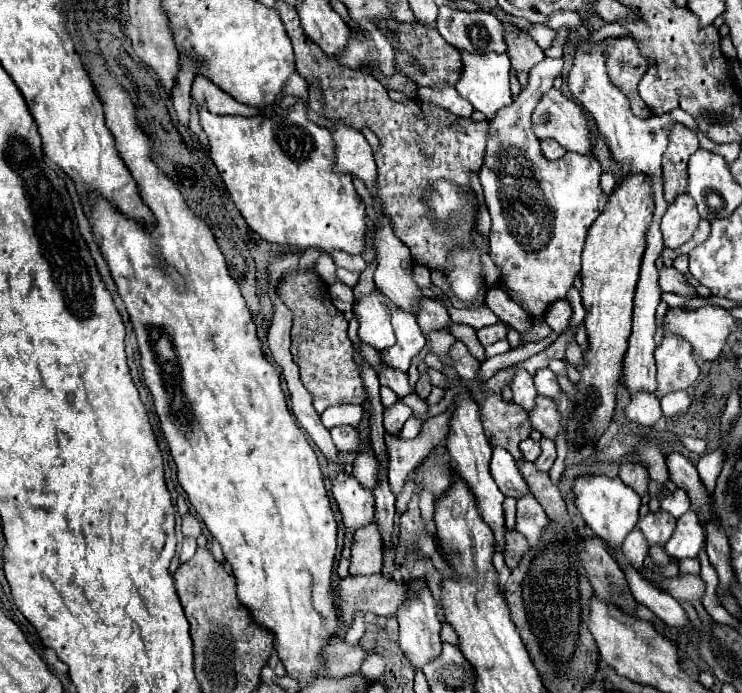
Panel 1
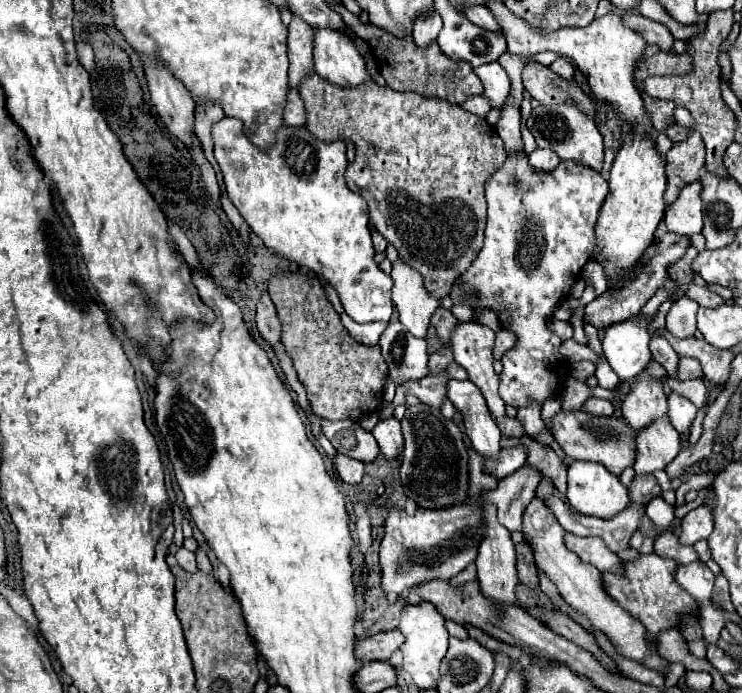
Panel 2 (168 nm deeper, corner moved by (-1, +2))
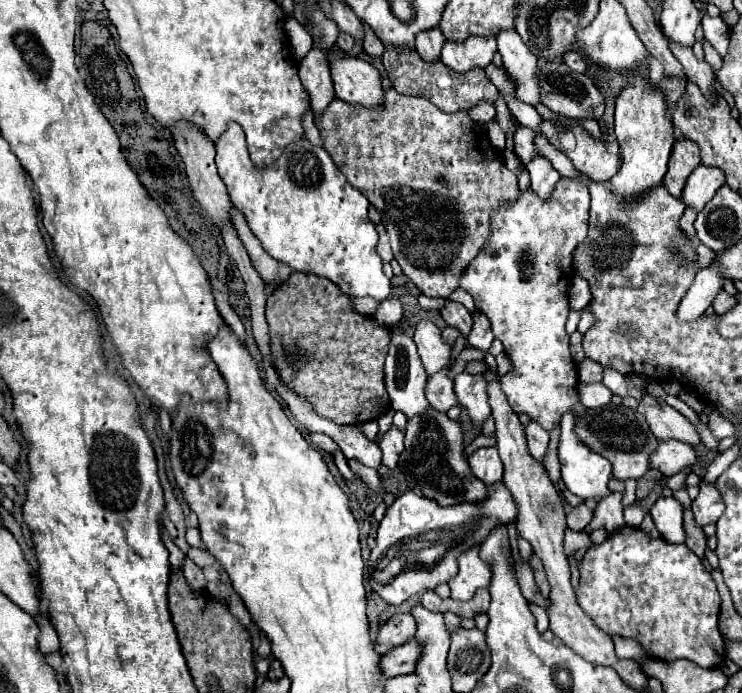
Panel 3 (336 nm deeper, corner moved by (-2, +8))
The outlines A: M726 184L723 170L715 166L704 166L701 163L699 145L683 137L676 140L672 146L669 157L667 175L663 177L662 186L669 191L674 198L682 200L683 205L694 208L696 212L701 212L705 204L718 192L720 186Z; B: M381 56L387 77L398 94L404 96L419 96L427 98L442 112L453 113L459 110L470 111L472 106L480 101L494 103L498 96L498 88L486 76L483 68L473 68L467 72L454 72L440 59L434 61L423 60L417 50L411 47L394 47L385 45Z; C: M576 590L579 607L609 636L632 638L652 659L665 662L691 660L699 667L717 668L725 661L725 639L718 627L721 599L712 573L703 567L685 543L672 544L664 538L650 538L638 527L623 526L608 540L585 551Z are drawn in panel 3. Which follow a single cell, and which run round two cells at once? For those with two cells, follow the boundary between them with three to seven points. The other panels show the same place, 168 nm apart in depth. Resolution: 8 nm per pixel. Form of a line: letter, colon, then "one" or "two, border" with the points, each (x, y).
A: two, border (700, 162), (686, 178), (680, 199)
B: one
C: one

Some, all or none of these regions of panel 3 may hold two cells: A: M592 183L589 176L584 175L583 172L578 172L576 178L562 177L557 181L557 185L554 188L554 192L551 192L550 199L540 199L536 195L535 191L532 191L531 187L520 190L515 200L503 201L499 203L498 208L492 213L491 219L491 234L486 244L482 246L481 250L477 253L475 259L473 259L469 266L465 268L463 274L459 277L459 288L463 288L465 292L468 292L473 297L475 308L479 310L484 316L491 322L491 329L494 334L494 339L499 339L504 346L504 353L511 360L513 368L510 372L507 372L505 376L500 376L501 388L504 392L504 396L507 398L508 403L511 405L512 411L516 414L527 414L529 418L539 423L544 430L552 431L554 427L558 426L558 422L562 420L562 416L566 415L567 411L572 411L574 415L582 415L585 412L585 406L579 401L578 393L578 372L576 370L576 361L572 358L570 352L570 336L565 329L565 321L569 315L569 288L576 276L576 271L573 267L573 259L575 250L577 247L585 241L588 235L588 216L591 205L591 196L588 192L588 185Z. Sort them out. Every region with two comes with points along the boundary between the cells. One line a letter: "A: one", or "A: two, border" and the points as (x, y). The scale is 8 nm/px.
A: one

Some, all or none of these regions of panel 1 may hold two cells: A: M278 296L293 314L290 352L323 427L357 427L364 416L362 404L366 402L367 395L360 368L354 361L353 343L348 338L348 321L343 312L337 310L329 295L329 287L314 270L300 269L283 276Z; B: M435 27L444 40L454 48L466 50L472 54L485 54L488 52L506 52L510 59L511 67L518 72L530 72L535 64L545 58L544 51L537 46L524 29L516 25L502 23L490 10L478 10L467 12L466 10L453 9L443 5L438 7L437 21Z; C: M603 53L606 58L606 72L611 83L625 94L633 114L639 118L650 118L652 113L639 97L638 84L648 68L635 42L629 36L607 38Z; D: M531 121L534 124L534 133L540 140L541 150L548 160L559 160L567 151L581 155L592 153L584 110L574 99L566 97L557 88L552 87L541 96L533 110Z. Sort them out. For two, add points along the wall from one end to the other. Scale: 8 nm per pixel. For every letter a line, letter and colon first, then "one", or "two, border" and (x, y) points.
A: two, border (361, 405), (352, 403), (335, 404), (329, 406), (320, 415)
B: two, border (503, 24), (502, 33), (506, 51)
C: one
D: two, border (540, 141), (548, 137), (560, 143), (567, 150)

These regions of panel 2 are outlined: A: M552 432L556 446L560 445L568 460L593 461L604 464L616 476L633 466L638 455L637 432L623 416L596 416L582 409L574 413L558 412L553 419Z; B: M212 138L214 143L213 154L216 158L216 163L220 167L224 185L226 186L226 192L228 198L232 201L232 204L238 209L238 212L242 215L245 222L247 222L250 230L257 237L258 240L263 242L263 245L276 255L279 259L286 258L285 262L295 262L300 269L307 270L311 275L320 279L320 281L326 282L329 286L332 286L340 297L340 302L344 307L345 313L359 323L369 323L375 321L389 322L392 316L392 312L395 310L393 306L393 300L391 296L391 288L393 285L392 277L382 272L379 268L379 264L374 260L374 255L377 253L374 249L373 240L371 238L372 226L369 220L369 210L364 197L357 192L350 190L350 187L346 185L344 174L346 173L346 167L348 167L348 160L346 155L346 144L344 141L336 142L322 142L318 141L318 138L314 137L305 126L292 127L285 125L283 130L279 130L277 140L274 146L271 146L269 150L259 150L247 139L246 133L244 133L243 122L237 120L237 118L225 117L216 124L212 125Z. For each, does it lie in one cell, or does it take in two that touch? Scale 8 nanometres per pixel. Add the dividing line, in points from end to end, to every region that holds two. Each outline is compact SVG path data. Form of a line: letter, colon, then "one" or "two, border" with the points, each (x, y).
A: one
B: one

